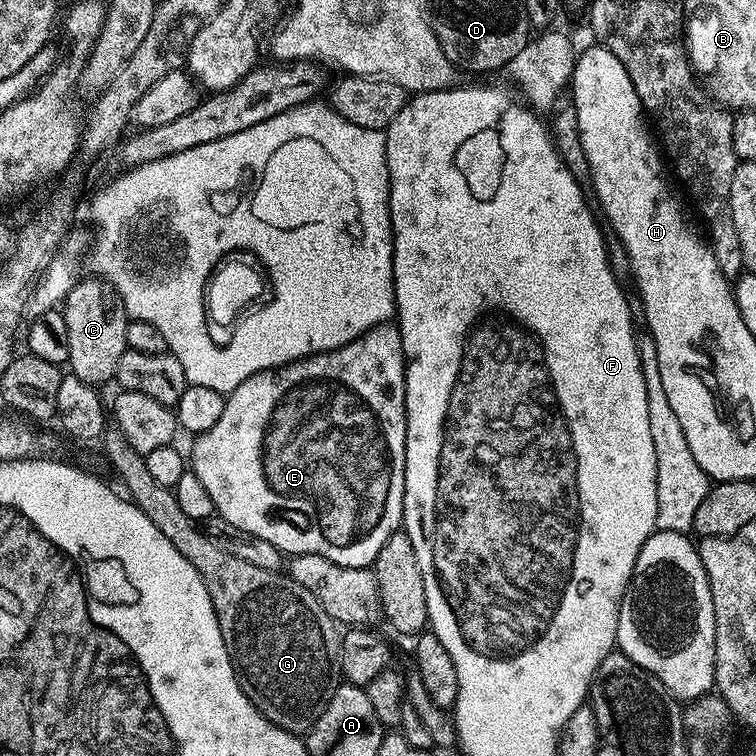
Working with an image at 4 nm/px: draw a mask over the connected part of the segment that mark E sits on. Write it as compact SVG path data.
M379 322L356 339L340 348L329 348L291 359L272 368L265 368L247 376L233 392L227 393L221 417L209 429L199 433L192 444L190 468L206 486L218 515L226 522L234 522L238 530L250 530L266 542L274 542L285 554L321 555L342 567L368 568L375 565L378 550L400 527L404 518L404 471L406 470L406 406L404 387L407 384L408 361L404 355L404 342L400 325Z

